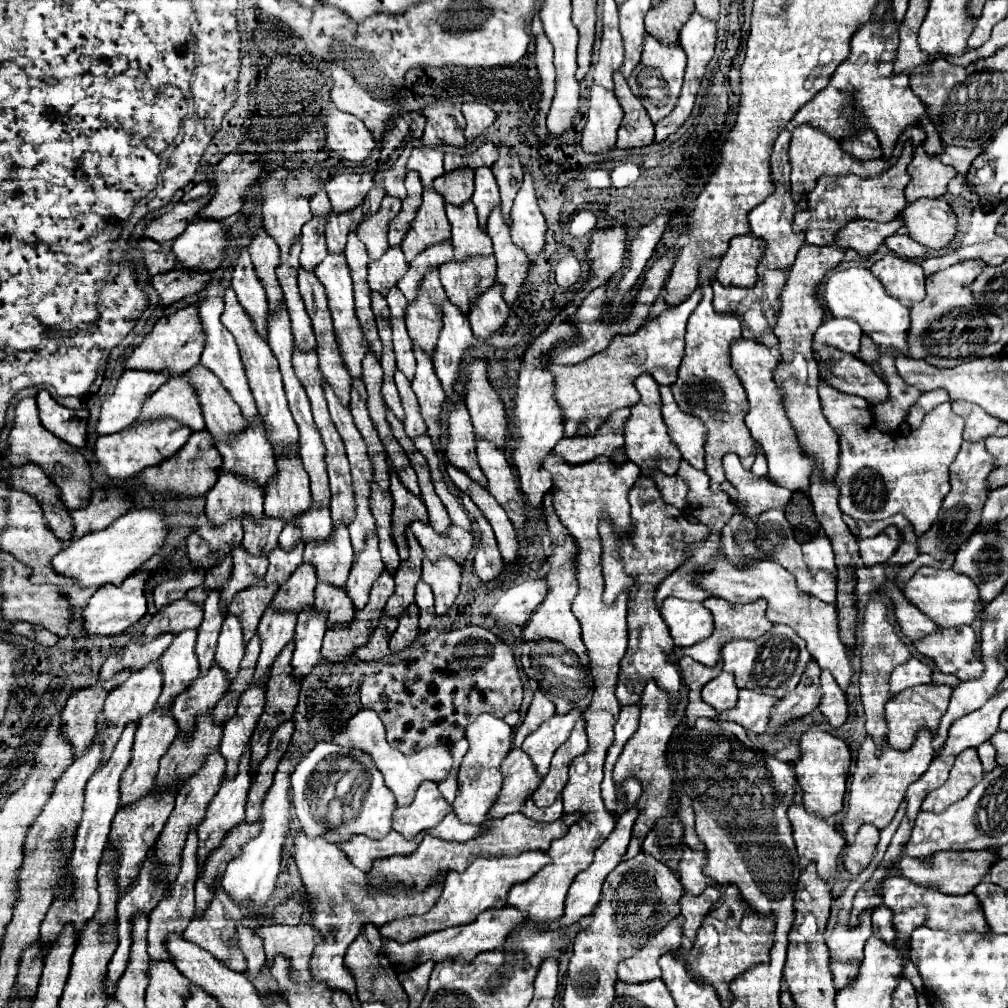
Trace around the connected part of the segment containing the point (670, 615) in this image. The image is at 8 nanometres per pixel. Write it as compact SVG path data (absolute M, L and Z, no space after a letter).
M668 596L662 602L662 618L670 626L676 646L692 646L712 634L714 620L702 602L688 602Z

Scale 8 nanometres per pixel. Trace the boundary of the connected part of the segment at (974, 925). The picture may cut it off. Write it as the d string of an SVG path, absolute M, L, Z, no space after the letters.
M888 878L884 882L884 904L892 910L894 914L894 928L900 934L910 936L914 928L918 926L928 926L936 930L946 930L952 934L962 934L962 932L990 932L988 922L984 918L982 906L974 894L964 894L964 896L952 896L944 894L938 888L932 886L920 886L910 882L908 878Z

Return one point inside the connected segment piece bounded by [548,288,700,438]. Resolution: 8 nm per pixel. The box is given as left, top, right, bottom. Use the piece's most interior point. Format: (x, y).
(589, 392)

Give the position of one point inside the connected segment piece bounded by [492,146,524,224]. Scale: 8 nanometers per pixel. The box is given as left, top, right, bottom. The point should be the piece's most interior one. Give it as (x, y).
(507, 168)

